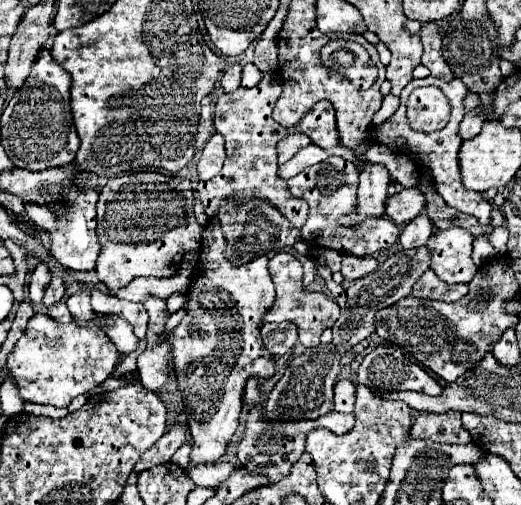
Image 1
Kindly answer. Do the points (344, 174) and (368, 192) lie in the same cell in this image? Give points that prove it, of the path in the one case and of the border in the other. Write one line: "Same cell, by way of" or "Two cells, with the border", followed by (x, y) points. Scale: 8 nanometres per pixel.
Two cells, with the border (360, 171), (354, 211), (350, 215), (343, 216), (339, 222), (346, 227), (360, 227), (368, 219), (385, 216)

